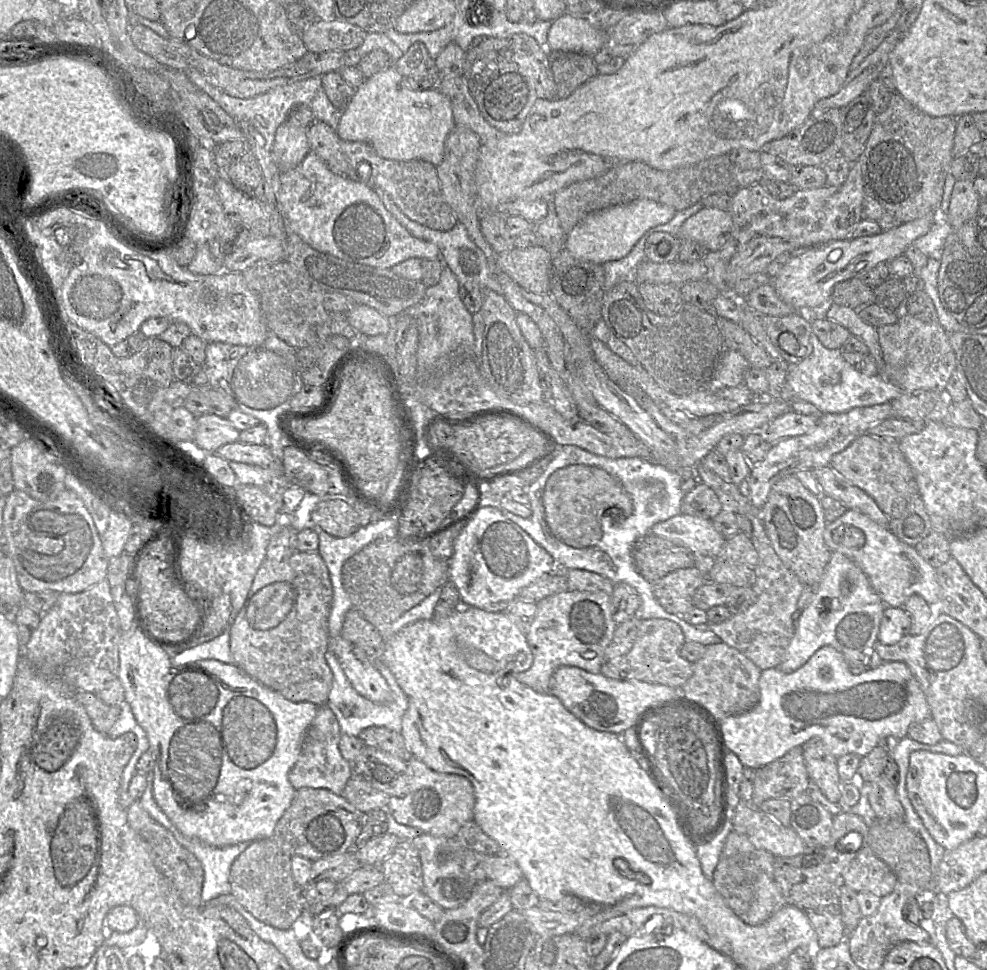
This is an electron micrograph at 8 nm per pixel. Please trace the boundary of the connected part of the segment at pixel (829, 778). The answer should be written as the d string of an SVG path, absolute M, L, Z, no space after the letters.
M817 737L808 740L802 746L802 752L810 781L819 787L830 802L838 804L843 782L839 778L837 758Z

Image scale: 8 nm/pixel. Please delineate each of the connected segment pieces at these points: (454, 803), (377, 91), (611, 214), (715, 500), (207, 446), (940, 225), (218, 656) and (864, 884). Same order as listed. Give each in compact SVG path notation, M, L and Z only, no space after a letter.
M412 756L406 762L410 768L409 787L405 795L389 797L387 806L391 815L398 823L414 827L421 833L436 837L455 838L459 829L466 822L473 821L475 795L471 782L461 775L436 772Z
M389 66L366 78L356 88L350 102L341 111L335 132L339 139L369 144L376 154L382 158L423 160L436 166L443 158L445 140L454 126L451 103L442 92L438 89L411 90L404 85L404 77L393 66Z
M642 199L614 205L589 213L565 236L565 248L576 258L595 264L625 257L651 228L669 222L676 214L673 207Z
M700 481L684 495L681 503L681 513L705 519L713 519L721 510L722 504L716 493Z
M206 413L196 420L196 431L192 441L207 453L239 440L240 431L227 418Z
M940 206L933 213L934 223L929 232L917 238L912 245L928 258L940 261L945 240L953 227L948 223L947 215L940 210Z
M229 628L207 642L188 647L178 653L174 657L170 657L173 665L184 665L203 659L215 659L228 664L235 663L230 651Z
M868 844L862 848L845 867L839 881L856 893L870 892L879 898L883 898L884 896L890 894L897 884L895 874L873 853Z

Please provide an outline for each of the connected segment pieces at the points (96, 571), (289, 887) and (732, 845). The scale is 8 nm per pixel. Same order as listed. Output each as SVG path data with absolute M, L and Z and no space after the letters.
M14 489L6 496L2 526L24 592L78 593L106 578L109 559L103 551L101 536L83 501L72 491L64 489L53 499L41 502Z
M265 838L251 842L234 860L230 869L230 894L257 920L277 929L289 929L304 909L303 889L298 887L291 873L291 856L273 839Z
M732 830L726 838L712 883L725 904L746 924L756 926L767 921L786 905L774 879L774 855L757 848L749 838Z

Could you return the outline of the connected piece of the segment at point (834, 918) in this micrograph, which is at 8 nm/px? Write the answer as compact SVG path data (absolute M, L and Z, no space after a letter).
M805 911L816 935L816 948L832 947L846 938L846 930L840 915Z

